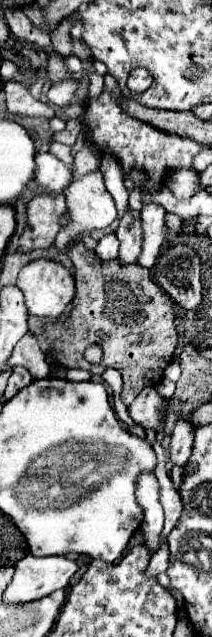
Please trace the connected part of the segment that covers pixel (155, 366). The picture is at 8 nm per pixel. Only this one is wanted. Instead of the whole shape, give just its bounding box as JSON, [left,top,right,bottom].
[44,238,178,406]

